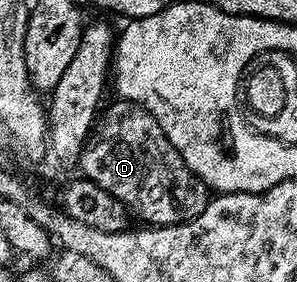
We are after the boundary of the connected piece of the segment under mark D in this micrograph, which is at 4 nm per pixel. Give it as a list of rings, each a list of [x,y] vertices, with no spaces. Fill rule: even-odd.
[[[109,101],[103,107],[88,141],[85,142],[78,163],[79,173],[98,184],[98,188],[110,192],[110,196],[117,198],[135,217],[137,214],[144,221],[141,223],[151,224],[153,227],[176,226],[179,222],[188,222],[198,216],[210,200],[208,185],[184,163],[174,144],[170,144],[166,132],[162,132],[158,120],[154,120],[154,116],[150,116],[146,108],[133,102],[115,101]]]

